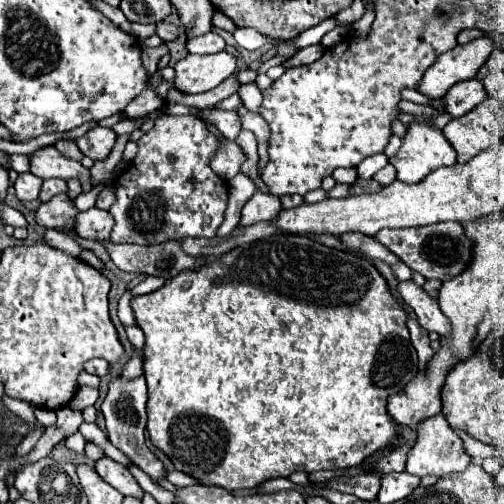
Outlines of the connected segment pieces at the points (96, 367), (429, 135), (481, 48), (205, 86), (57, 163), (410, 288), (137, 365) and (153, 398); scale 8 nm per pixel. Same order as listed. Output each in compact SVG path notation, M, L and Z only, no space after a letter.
M92 359L84 363L84 371L102 377L102 375L108 375L108 363L104 359Z
M420 121L410 123L406 129L398 153L390 159L400 181L418 183L430 171L456 163L456 151L448 139L442 137L442 129L432 129L432 125Z
M488 37L474 39L466 45L456 45L454 49L440 55L436 59L436 63L426 69L420 85L416 87L418 93L422 93L430 99L444 97L444 93L454 83L472 79L494 49L496 49L496 45Z
M222 51L214 55L186 55L174 65L174 89L186 95L218 87L236 71L236 59Z
M42 147L36 149L30 155L30 171L42 179L60 177L64 181L68 179L80 179L84 193L90 191L90 171L82 167L82 163L72 161L58 153L56 147Z
M402 281L398 283L398 293L416 311L418 323L426 331L436 331L440 337L446 337L450 333L450 321L446 321L444 313L438 307L438 301L432 299L422 287L418 287L414 281Z
M133 347L133 355L124 365L122 376L125 379L134 379L141 375L143 375L142 361L138 350Z
M272 235L270 239L258 239L254 243L234 247L232 251L224 253L222 257L218 257L216 263L204 265L198 271L182 271L180 275L176 275L174 279L170 279L162 289L154 291L154 293L148 293L148 295L142 295L142 297L134 297L130 301L130 307L134 311L136 325L144 331L144 339L146 339L144 341L144 377L146 377L146 385L148 385L148 427L146 429L148 429L150 441L152 441L154 447L158 447L174 463L174 467L178 471L182 471L182 473L198 479L202 485L216 485L216 487L230 489L230 491L240 491L240 489L260 487L268 479L288 477L294 471L312 473L312 471L320 471L320 469L348 469L348 467L360 465L360 461L368 459L372 453L380 451L382 447L386 447L396 437L396 425L394 425L394 421L390 419L390 415L386 411L386 401L388 401L390 395L402 391L408 385L408 381L412 381L416 377L416 373L418 373L418 355L416 355L416 351L410 345L410 335L408 335L408 329L406 329L406 313L404 313L402 305L398 303L396 297L392 297L392 293L390 293L390 289L386 285L386 279L366 259L358 259L358 257L348 255L344 251L334 251L334 249L330 249L326 245L320 245L320 243L310 241L306 237L300 237L300 235Z

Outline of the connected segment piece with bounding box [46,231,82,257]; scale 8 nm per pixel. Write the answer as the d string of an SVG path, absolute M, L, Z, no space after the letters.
M46 231L46 241L52 243L56 249L62 249L62 251L68 251L70 255L74 257L80 257L82 253L82 247L66 233L58 233L58 231Z

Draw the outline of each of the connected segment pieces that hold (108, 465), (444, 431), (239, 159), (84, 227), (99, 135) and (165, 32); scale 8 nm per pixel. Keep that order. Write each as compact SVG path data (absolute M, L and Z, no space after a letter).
M108 457L98 459L94 467L96 467L98 475L100 475L106 483L110 483L114 489L118 489L122 495L142 499L144 491L142 491L142 487L138 485L138 481L134 479L134 475L132 475L126 467L122 467L120 463L116 463L116 461L108 459Z
M434 415L430 419L424 419L418 425L418 443L414 445L414 449L408 455L408 463L406 463L406 471L414 473L418 477L426 477L426 475L436 475L436 477L444 477L448 473L456 473L456 471L464 471L470 465L470 455L466 453L462 439L450 429L450 425L444 421L442 415Z
M222 139L222 141L218 141L218 145L220 145L220 149L216 151L216 157L212 157L212 171L218 177L226 177L224 181L230 181L234 175L240 173L244 155L242 155L240 147L230 139Z
M96 207L78 213L76 217L76 235L82 239L92 239L92 241L108 241L110 239L110 231L112 231L112 217L108 211L100 211Z
M94 127L84 137L80 137L76 143L86 157L98 161L98 159L106 159L110 155L114 141L116 141L116 133L112 129Z
M160 21L156 35L158 35L164 43L170 43L170 41L174 41L174 39L180 35L180 27L176 27L176 25L172 25L172 23L166 23L166 21Z

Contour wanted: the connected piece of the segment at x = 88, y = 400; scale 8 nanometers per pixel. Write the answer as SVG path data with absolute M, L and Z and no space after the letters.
M81 386L74 399L68 404L72 409L83 410L87 406L94 405L99 397L99 391L89 386Z

